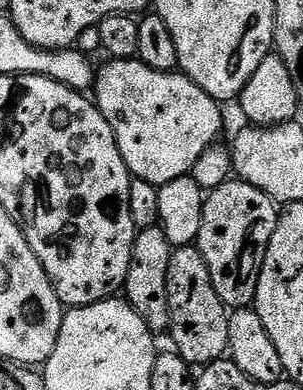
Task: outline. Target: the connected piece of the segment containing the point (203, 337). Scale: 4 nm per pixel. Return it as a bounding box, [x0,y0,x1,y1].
[168,245,229,368]

